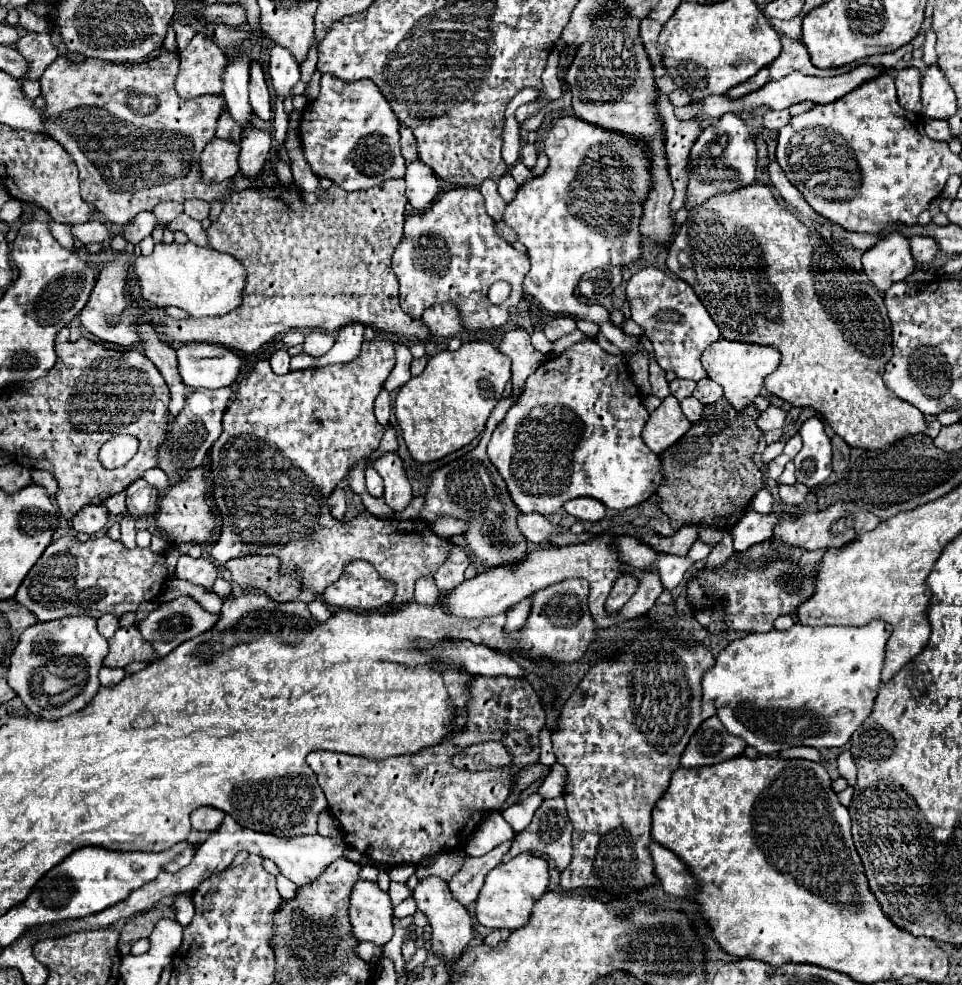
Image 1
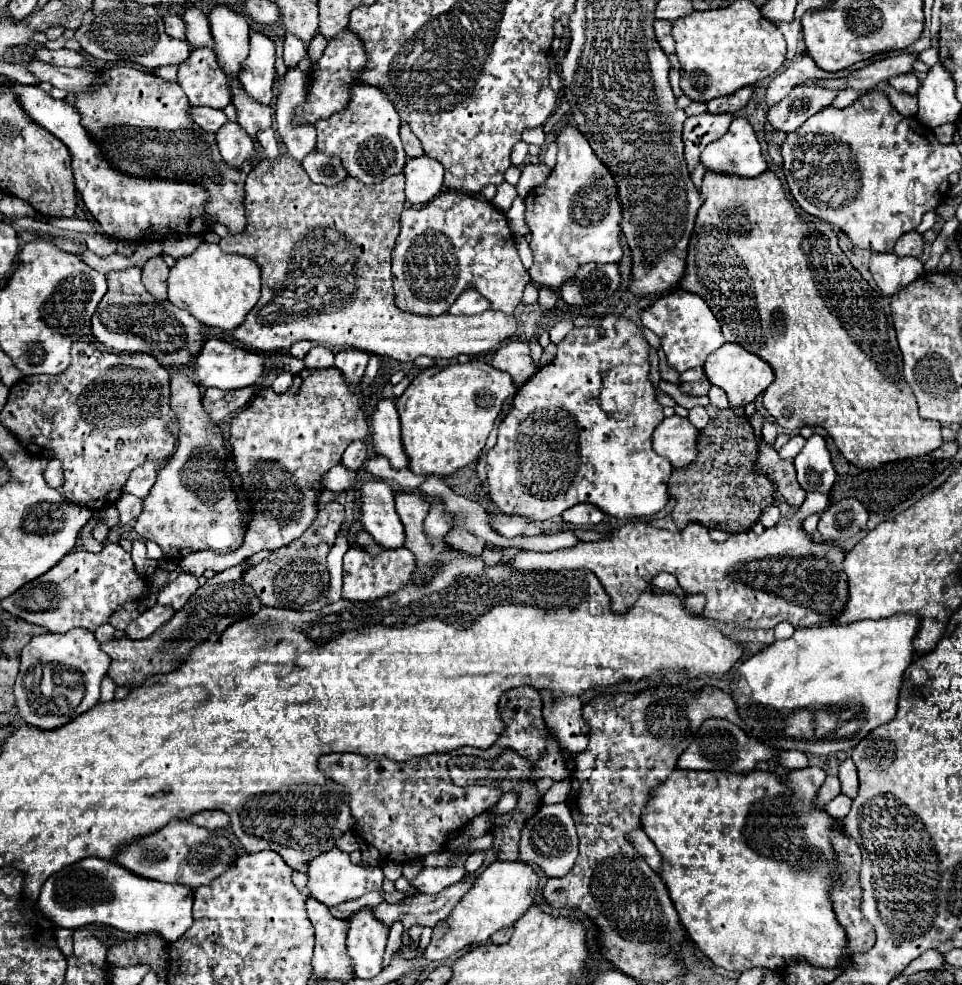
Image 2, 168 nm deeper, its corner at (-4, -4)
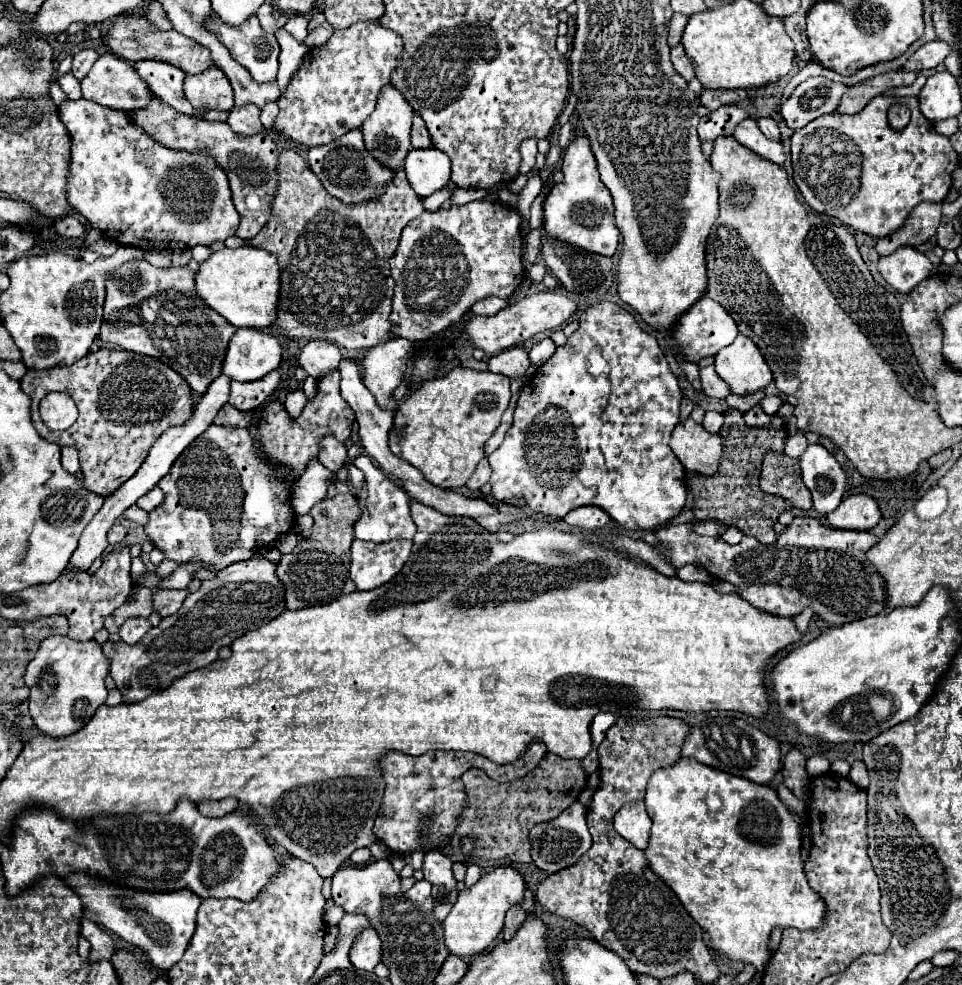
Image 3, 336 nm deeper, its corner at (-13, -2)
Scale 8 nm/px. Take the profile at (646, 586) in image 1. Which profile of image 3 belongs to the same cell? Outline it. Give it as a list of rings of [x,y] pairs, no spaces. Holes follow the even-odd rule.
[[[795,516],[793,522],[787,524],[785,530],[777,536],[775,544],[761,544],[751,536],[743,536],[743,540],[737,546],[731,546],[721,536],[709,538],[709,536],[697,534],[693,530],[693,524],[677,524],[677,526],[667,524],[655,530],[655,536],[657,536],[657,544],[653,548],[661,552],[675,570],[683,568],[685,564],[703,566],[713,578],[731,582],[743,600],[749,600],[749,604],[753,604],[755,608],[781,618],[795,618],[809,606],[827,624],[839,626],[839,624],[855,622],[867,616],[875,616],[885,608],[883,580],[865,558],[865,552],[877,542],[877,538],[871,536],[869,532],[833,530],[821,524],[813,516]]]

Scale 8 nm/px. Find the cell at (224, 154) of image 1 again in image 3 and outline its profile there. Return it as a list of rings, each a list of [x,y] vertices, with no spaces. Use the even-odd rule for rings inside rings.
[[[235,106],[227,118],[227,124],[235,134],[241,136],[255,136],[263,132],[263,124],[259,120],[259,108],[255,106],[243,106],[243,108]]]

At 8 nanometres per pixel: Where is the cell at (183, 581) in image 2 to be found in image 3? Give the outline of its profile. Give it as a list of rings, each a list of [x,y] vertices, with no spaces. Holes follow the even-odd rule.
[[[159,590],[157,594],[153,594],[153,608],[165,618],[171,616],[175,612],[179,612],[179,608],[183,606],[183,600],[187,598],[189,590]]]

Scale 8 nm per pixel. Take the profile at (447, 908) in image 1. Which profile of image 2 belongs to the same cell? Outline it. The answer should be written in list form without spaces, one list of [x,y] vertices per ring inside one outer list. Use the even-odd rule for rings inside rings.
[[[458,856],[458,862],[454,868],[432,868],[432,866],[424,866],[418,876],[414,880],[410,880],[410,884],[424,894],[438,894],[440,890],[444,890],[446,886],[460,882],[464,872],[464,860],[466,856]]]

